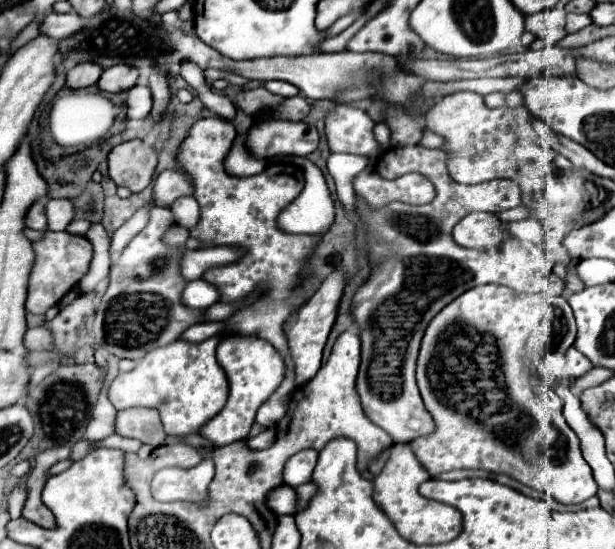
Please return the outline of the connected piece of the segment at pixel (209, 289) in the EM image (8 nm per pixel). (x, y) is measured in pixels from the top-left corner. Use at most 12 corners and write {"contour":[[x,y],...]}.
{"contour":[[203,279],[187,283],[181,303],[207,309],[219,299],[217,289]]}

